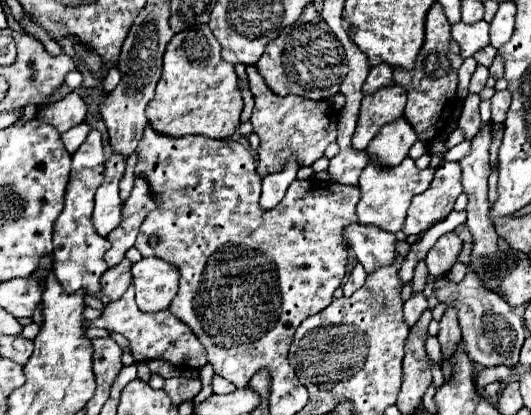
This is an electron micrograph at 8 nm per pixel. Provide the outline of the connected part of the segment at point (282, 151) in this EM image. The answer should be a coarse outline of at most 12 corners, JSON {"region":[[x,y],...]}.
{"region":[[246,66],[260,136],[256,172],[322,158],[336,142],[324,100],[276,96]]}

